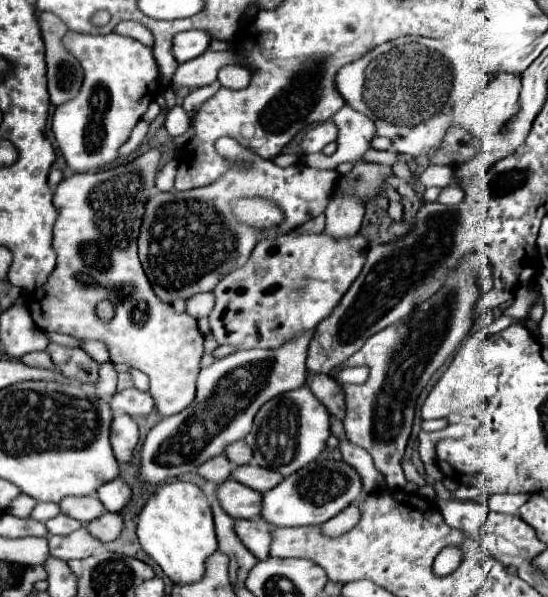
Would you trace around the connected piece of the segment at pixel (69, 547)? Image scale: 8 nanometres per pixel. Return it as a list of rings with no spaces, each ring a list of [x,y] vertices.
[[[80,527],[70,535],[50,535],[48,547],[52,557],[70,561],[70,559],[84,559],[94,555],[102,547],[102,543],[94,539],[84,527]]]

